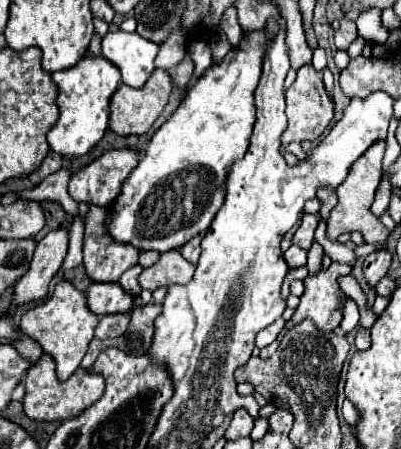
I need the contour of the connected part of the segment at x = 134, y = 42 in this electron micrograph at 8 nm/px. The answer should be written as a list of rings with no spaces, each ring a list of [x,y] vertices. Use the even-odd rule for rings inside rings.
[[[111,30],[111,32],[107,32],[101,38],[101,54],[111,64],[115,64],[119,68],[121,82],[127,84],[127,86],[133,86],[133,88],[141,88],[147,82],[147,78],[151,76],[151,72],[153,72],[153,60],[157,56],[157,50],[159,50],[157,44],[151,44],[149,40],[143,40],[137,32],[127,34],[123,30]]]

